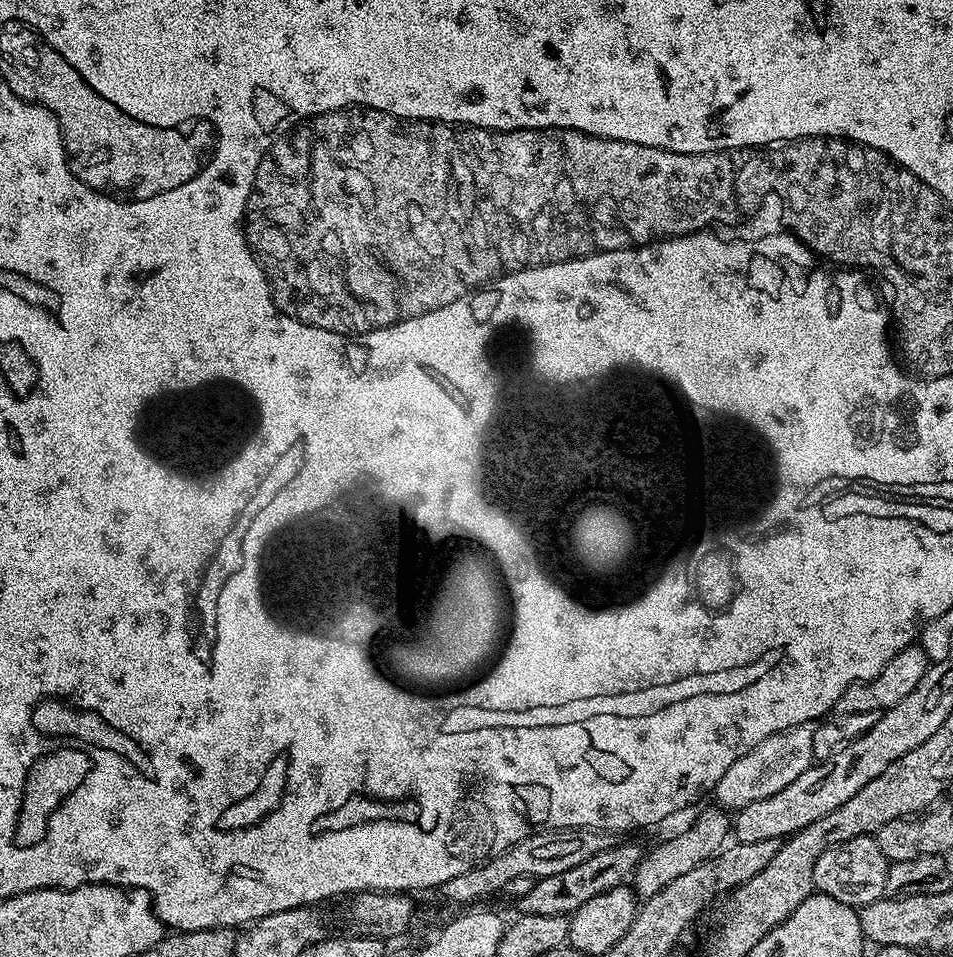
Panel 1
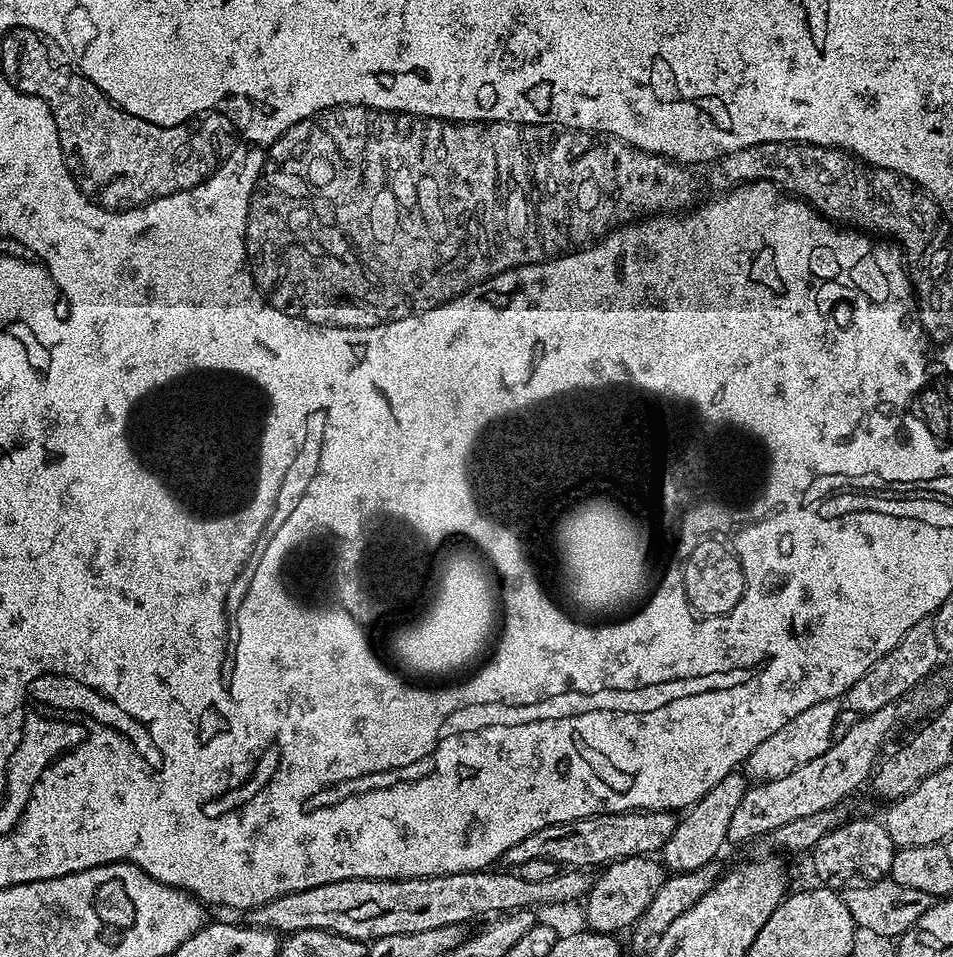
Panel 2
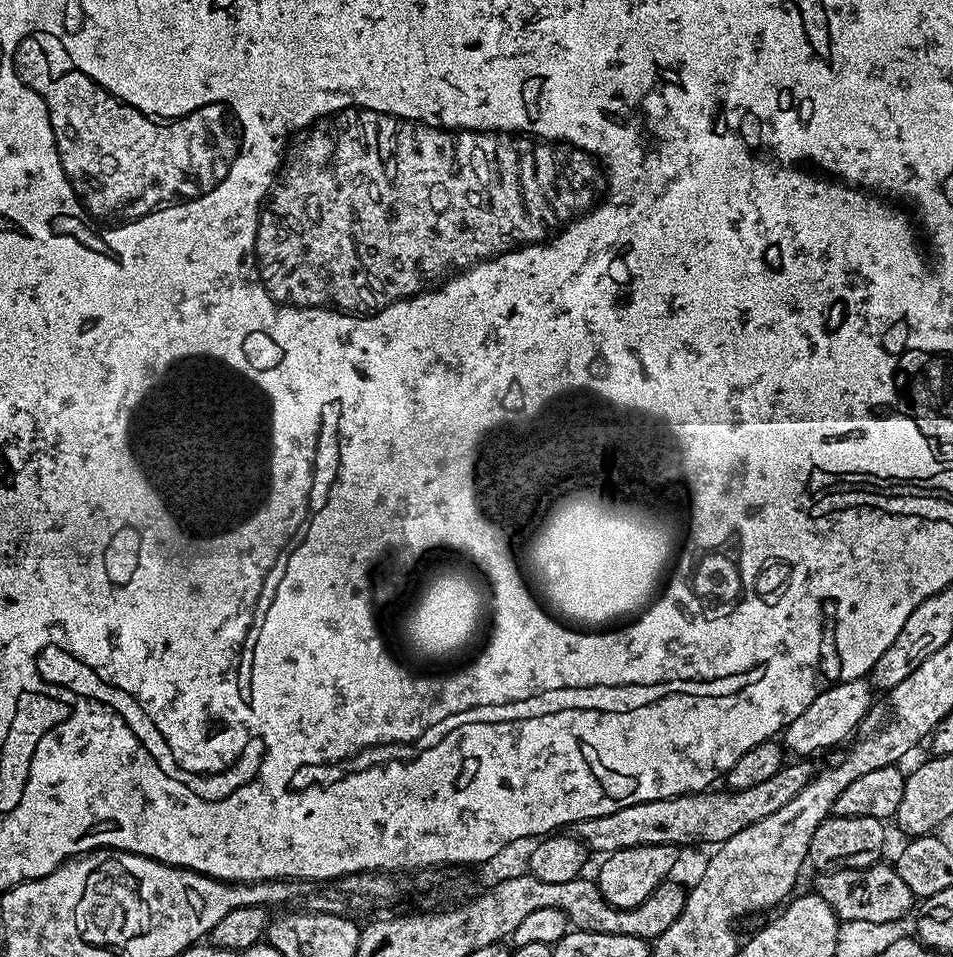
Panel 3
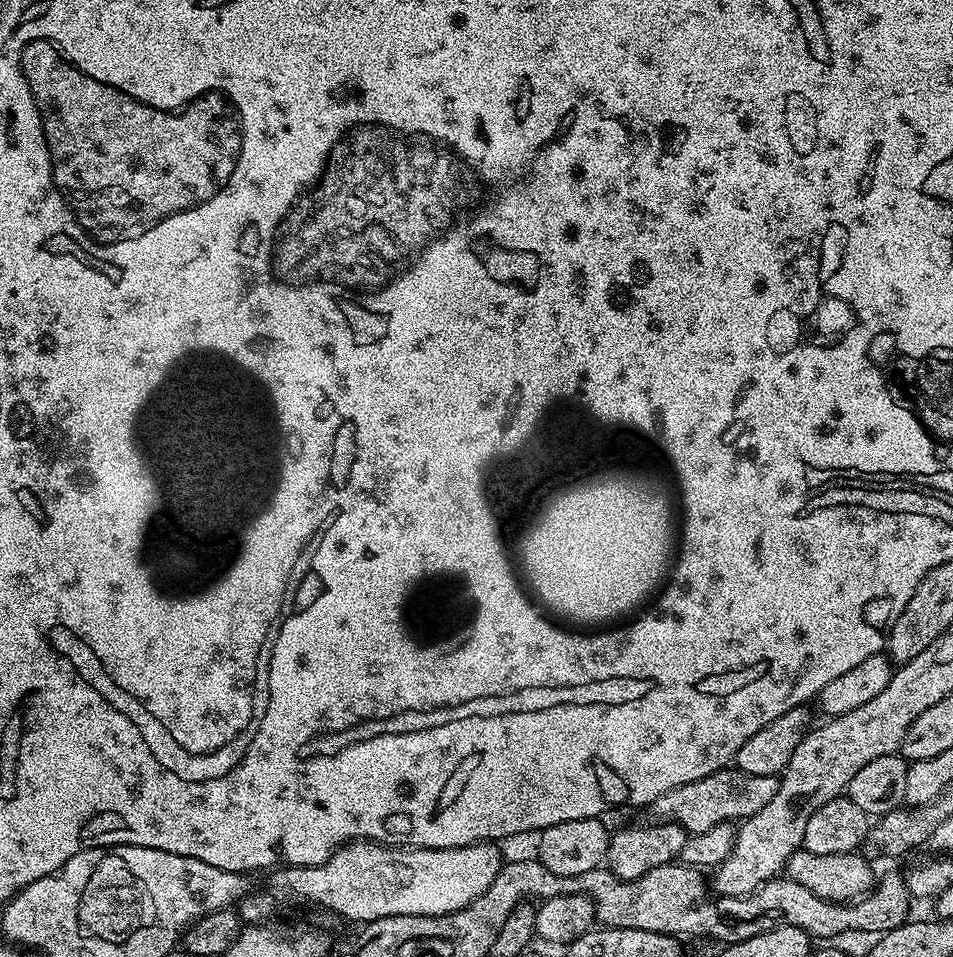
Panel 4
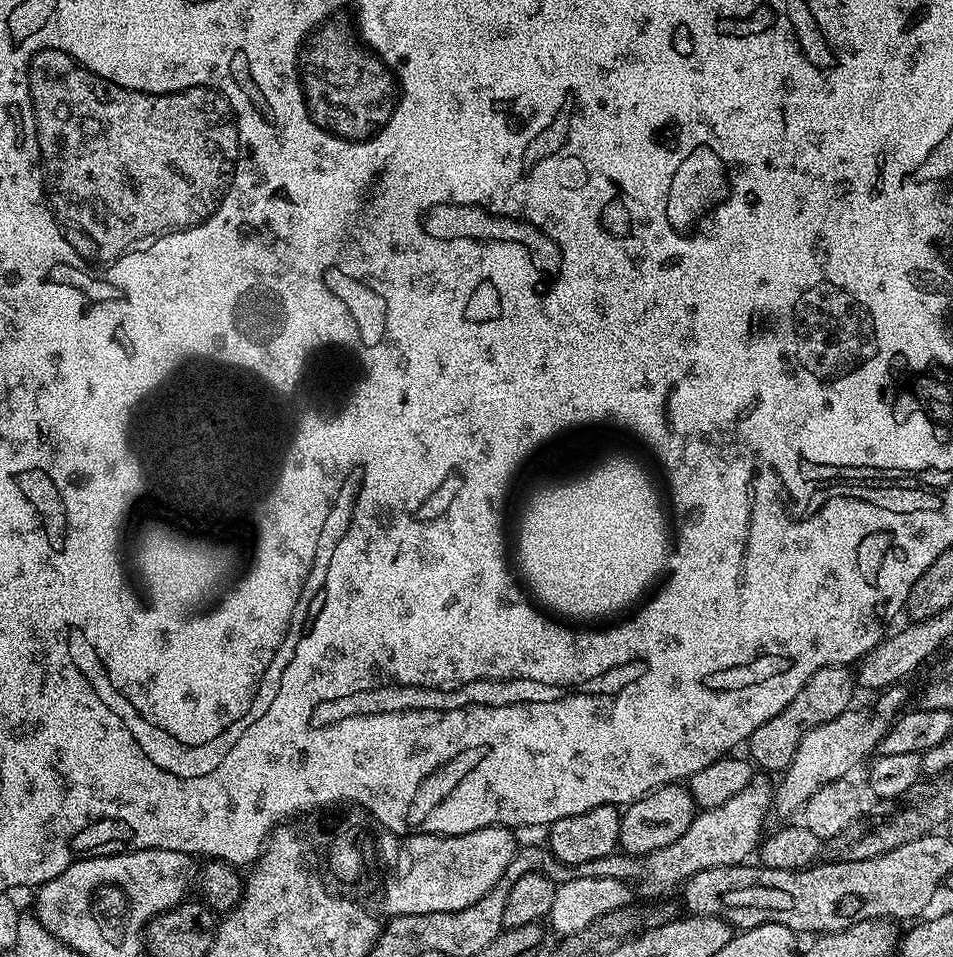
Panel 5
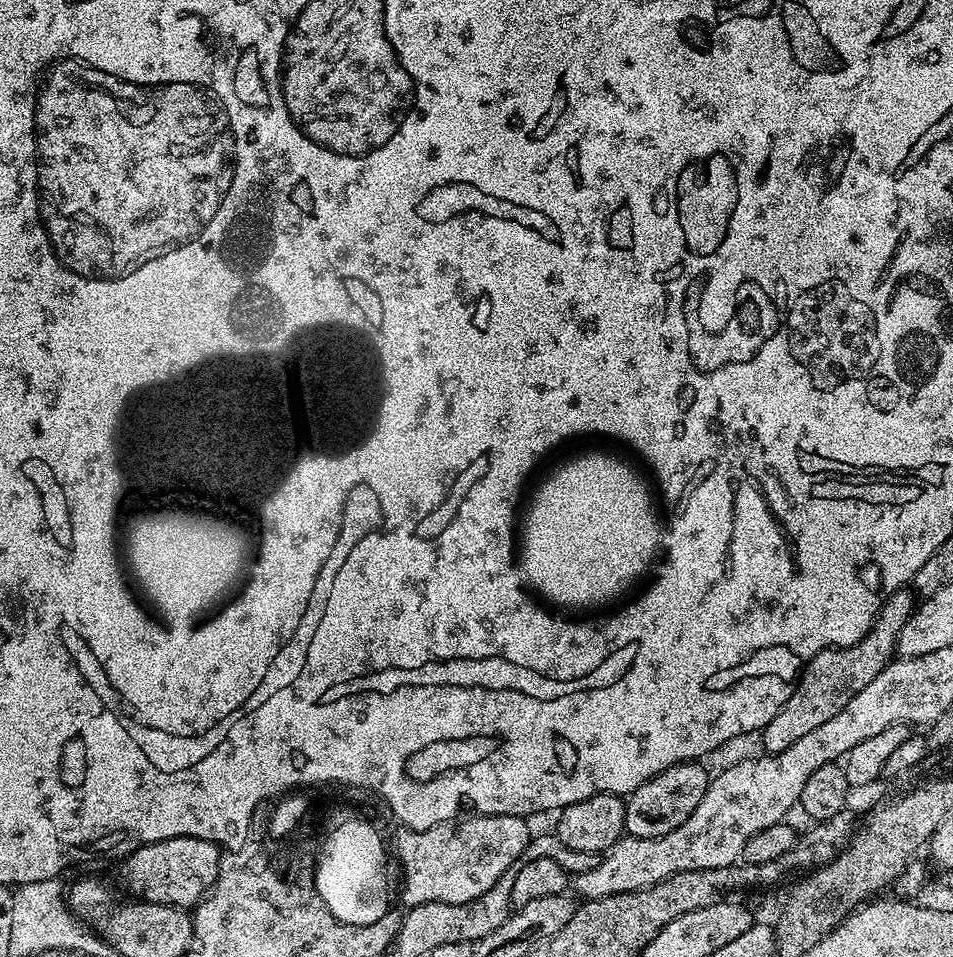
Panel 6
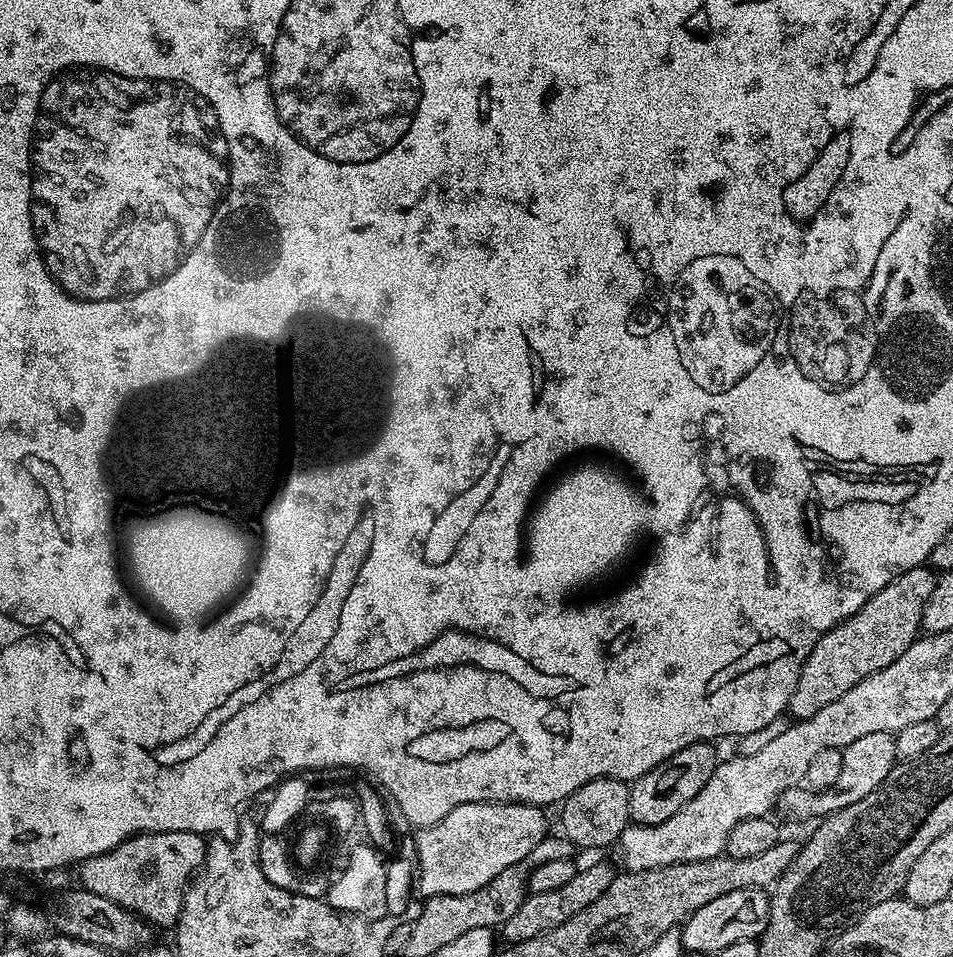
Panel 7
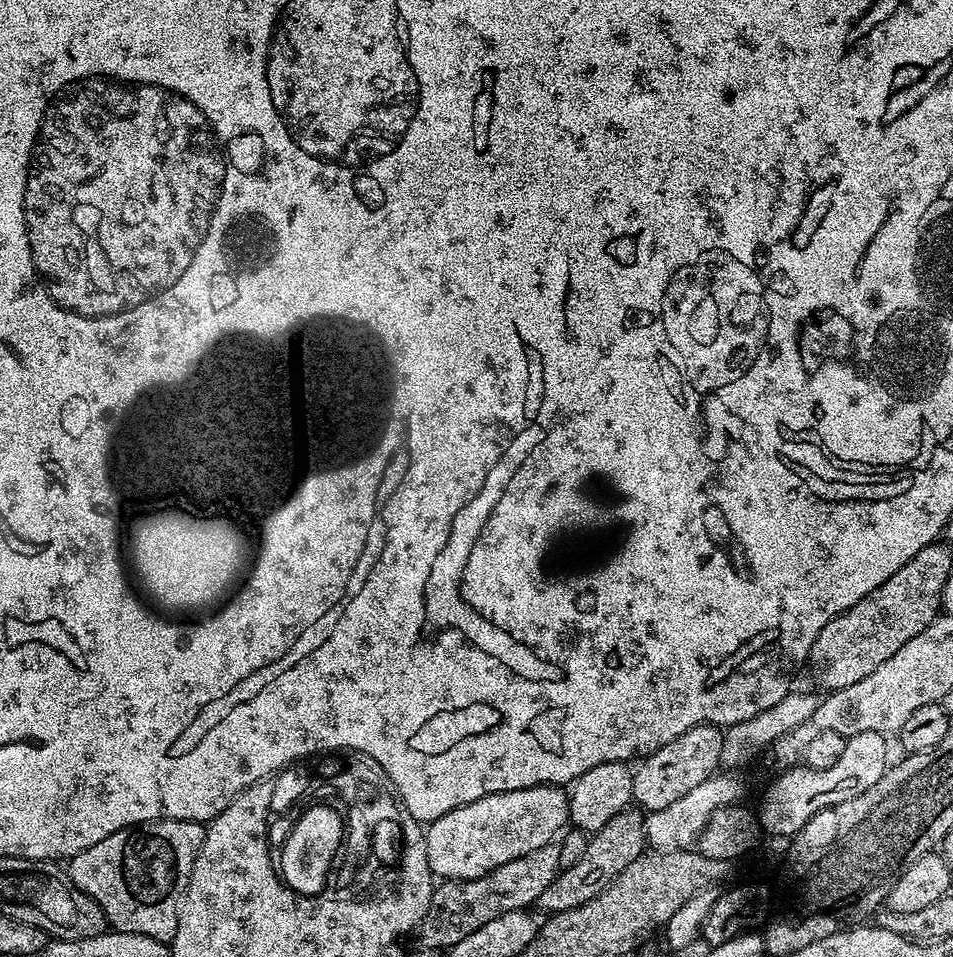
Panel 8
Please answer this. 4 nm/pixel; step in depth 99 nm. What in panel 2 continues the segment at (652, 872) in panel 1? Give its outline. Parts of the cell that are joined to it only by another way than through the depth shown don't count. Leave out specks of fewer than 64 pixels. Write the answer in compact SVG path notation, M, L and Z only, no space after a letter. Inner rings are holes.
M743 771L726 774L726 778L718 782L718 786L710 786L702 799L677 819L674 834L670 834L670 842L666 842L662 849L662 863L669 873L698 870L698 866L706 866L706 862L721 855L719 852L723 850L724 844L729 843L727 827L730 818L734 810L738 810L738 802L742 802L749 787L749 781Z

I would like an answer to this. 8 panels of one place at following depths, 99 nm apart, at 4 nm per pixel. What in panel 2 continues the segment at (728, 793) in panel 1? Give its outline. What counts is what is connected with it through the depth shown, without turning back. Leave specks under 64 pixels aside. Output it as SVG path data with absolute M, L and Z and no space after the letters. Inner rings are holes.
M823 700L810 706L810 710L802 710L798 718L790 718L790 722L782 726L782 730L770 734L770 738L766 738L766 742L762 742L758 750L749 754L746 761L747 775L756 782L786 778L790 770L798 770L798 766L806 766L806 762L814 762L818 754L826 754L826 750L834 742L834 733L838 728L841 711L841 705L836 700Z

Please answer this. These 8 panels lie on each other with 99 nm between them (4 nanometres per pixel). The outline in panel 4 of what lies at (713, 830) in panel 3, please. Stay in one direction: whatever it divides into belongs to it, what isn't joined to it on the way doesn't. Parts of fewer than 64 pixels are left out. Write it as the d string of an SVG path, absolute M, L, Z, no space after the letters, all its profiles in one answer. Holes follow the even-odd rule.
M729 766L719 768L714 774L706 774L706 778L698 778L698 782L686 782L686 786L678 786L674 790L666 790L650 805L652 820L682 826L690 834L699 834L719 824L743 822L749 816L758 814L774 794L778 794L780 776L766 774L746 774L741 768Z

